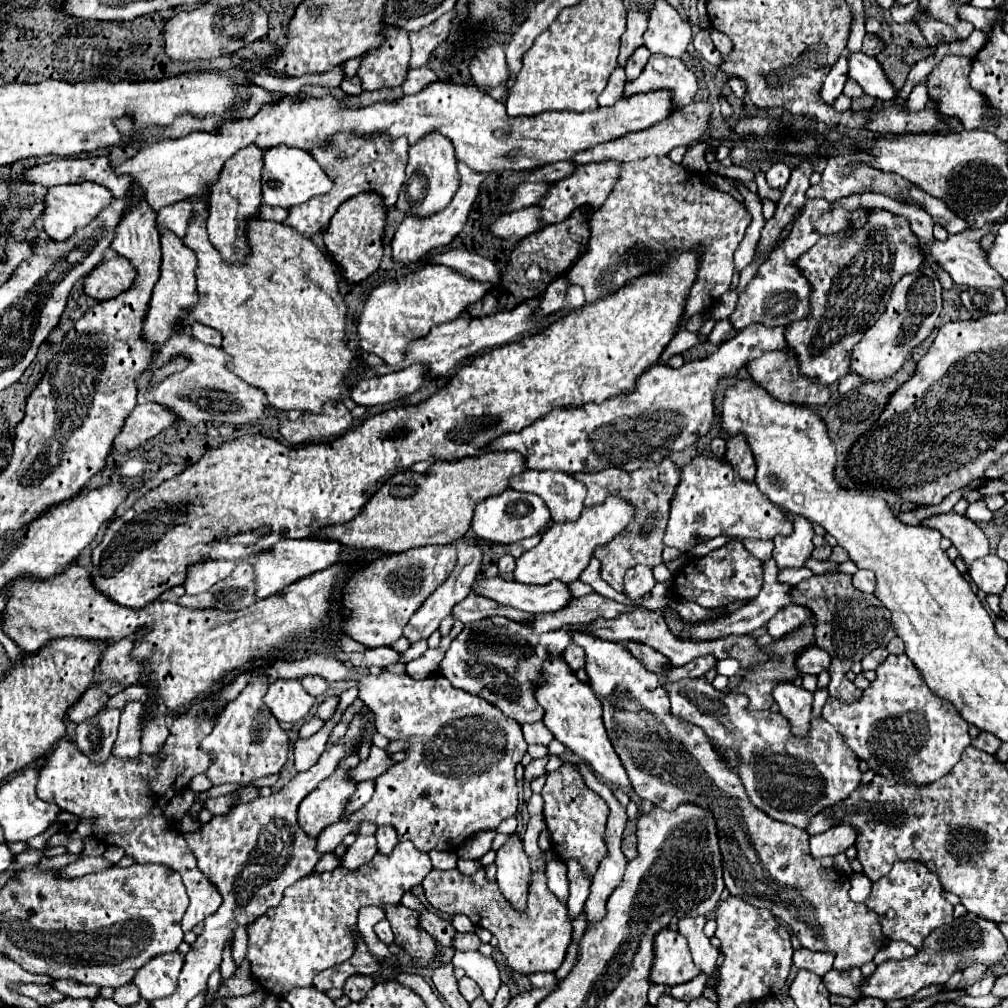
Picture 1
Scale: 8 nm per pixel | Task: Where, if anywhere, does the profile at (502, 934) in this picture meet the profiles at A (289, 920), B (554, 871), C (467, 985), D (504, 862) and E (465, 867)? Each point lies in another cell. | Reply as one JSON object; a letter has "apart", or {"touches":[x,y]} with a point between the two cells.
{"A":{"touches":[425,875]},"B":{"touches":[552,890]},"C":"apart","D":{"touches":[509,901]},"E":{"touches":[467,874]}}

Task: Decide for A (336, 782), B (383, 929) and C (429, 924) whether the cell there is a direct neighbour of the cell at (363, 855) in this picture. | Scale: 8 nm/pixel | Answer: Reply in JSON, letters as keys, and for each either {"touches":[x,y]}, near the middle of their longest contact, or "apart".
{"A":"apart","B":"apart","C":"apart"}

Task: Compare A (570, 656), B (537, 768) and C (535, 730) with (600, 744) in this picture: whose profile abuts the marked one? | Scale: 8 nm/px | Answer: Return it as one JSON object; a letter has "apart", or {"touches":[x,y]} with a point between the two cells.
{"A":{"touches":[567,664]},"B":"apart","C":{"touches":[548,729]}}

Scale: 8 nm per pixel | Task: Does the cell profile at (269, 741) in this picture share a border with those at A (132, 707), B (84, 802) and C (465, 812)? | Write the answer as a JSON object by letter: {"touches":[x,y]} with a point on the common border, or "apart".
{"A":"apart","B":{"touches":[205,737]},"C":{"touches":[247,683]}}

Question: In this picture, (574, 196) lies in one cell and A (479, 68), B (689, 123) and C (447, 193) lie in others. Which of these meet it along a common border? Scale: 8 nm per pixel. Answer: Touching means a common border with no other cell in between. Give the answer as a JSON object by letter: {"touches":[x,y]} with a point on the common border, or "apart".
{"A":"apart","B":{"touches":[599,162]},"C":"apart"}

